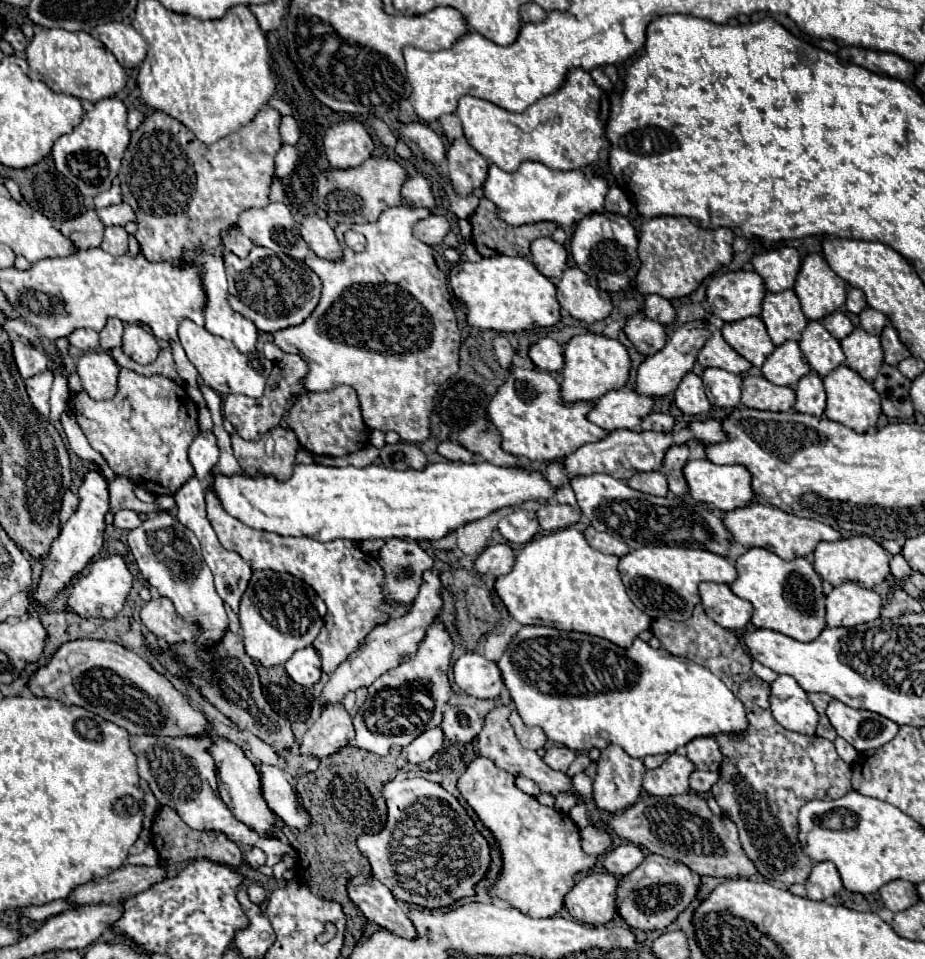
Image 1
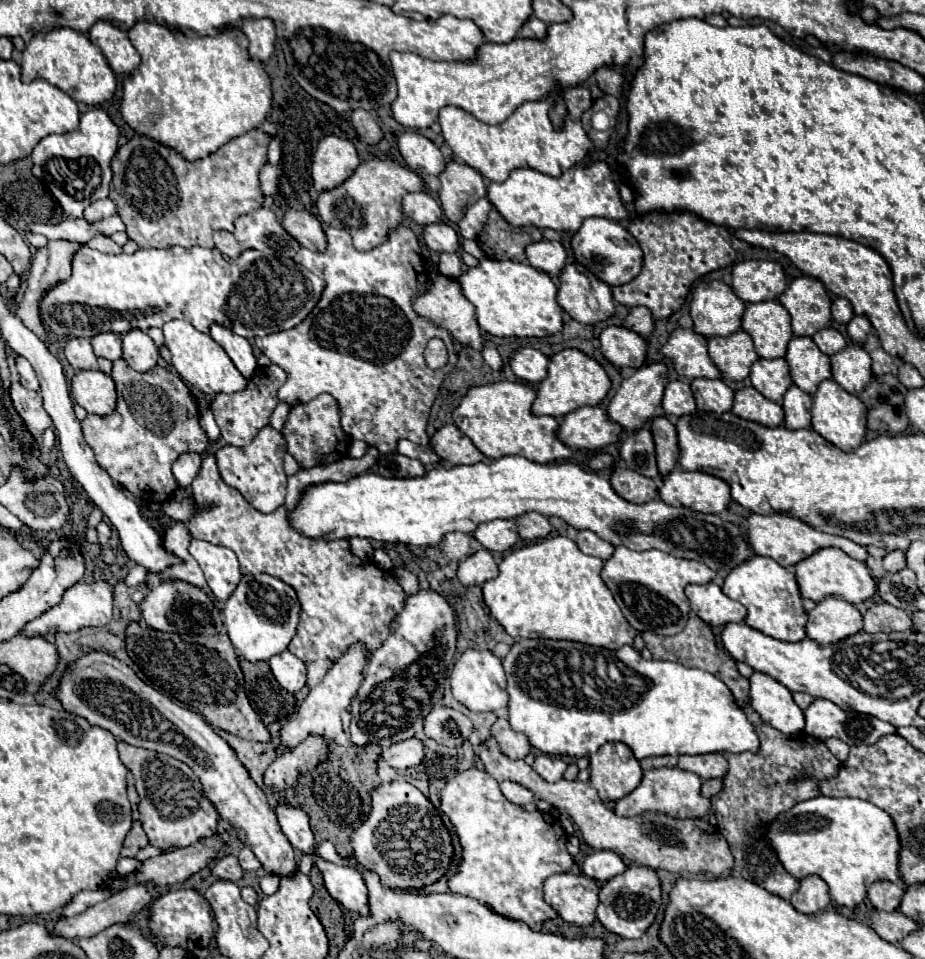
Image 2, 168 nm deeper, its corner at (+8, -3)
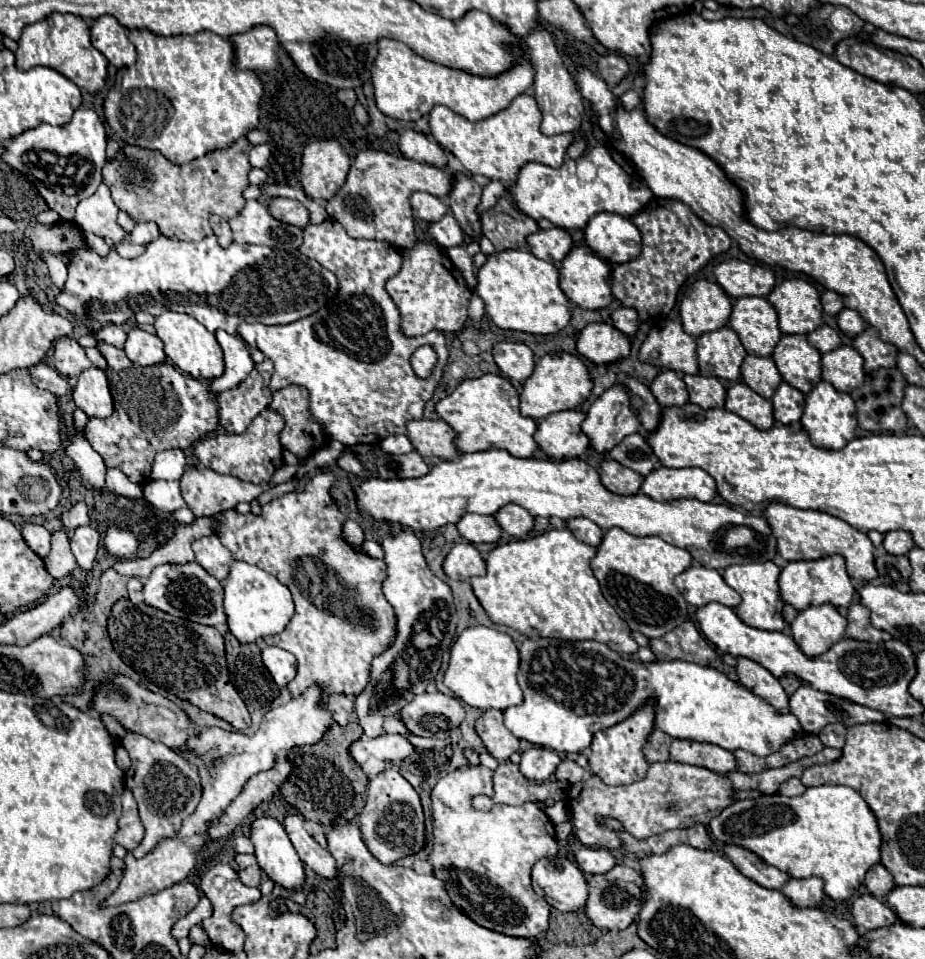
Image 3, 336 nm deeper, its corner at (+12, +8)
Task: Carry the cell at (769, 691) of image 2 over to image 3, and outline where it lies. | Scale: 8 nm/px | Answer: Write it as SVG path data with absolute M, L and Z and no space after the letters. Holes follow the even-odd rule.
M738 657L736 659L736 673L738 681L748 687L754 695L764 699L768 705L776 707L778 711L786 713L788 711L788 695L784 693L780 681L762 665L758 665L752 659Z

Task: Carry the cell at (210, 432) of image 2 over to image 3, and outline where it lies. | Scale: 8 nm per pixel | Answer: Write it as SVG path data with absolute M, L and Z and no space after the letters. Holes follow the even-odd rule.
M216 331L216 339L224 353L224 373L212 379L212 391L222 393L238 387L254 369L254 361L246 349L246 343L238 335Z

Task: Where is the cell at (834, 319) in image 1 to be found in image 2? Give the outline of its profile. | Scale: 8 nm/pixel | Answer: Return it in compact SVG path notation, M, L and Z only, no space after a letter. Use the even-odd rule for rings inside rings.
M824 328L824 330L820 330L820 332L816 332L816 334L812 336L812 340L814 340L814 342L818 344L818 348L820 348L824 354L828 354L828 356L836 354L838 350L842 350L842 348L846 346L844 336L842 336L836 328Z

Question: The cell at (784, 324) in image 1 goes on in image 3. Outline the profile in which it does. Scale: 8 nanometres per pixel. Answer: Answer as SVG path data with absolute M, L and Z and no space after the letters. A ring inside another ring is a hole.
M740 297L740 299L736 299L732 303L732 315L728 319L728 327L738 333L746 353L758 355L758 357L770 357L776 343L782 337L782 333L778 329L778 315L776 315L774 307L764 297Z

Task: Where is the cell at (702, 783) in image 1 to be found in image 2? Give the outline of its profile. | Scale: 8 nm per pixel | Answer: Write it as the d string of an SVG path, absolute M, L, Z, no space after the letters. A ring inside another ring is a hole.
M710 778L710 780L704 780L704 782L702 782L700 794L702 794L704 798L714 796L716 792L720 792L720 780L718 780L718 778Z

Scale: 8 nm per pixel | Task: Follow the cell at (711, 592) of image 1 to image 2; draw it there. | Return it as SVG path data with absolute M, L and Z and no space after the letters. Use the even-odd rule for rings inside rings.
M718 584L704 586L688 586L686 596L690 600L690 608L710 626L724 626L728 622L742 622L746 618L746 608L724 596Z

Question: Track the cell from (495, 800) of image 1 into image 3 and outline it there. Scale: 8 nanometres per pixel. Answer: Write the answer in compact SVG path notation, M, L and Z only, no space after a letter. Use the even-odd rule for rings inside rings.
M470 765L466 769L456 769L442 777L432 789L432 853L428 853L428 861L434 867L434 877L444 883L452 905L480 927L508 937L538 939L548 931L550 905L534 893L530 885L530 871L538 859L554 857L558 853L554 825L536 803L524 803L518 807L494 805L490 811L476 811L472 807L472 799L476 795L494 795L492 771L488 767Z

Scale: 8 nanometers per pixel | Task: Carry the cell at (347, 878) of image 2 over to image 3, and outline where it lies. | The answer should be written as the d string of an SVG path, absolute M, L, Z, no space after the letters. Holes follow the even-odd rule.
M288 815L284 821L284 829L294 845L294 849L298 851L300 859L312 867L318 875L322 877L336 877L336 863L332 861L332 855L322 849L312 837L310 833L304 829L304 823L298 815Z

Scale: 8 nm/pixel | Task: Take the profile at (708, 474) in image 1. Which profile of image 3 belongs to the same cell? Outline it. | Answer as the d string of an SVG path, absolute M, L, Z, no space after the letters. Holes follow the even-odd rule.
M658 467L648 477L644 477L640 491L652 497L654 501L674 501L674 499L712 501L716 497L716 483L708 473L696 467L688 469Z

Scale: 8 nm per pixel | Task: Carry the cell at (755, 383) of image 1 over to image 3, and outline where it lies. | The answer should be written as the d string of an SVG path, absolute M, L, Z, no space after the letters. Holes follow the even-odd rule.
M736 383L734 387L728 389L726 409L736 413L738 417L746 419L760 431L766 431L774 425L772 403L768 399L760 397L758 393L752 393L752 389L748 389L748 385L744 385L744 383Z

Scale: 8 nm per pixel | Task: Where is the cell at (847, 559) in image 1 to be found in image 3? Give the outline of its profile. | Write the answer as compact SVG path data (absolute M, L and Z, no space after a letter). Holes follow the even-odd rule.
M830 555L824 559L816 559L816 561L790 561L780 571L778 589L780 589L782 601L794 607L796 611L804 611L808 607L824 605L824 603L830 603L836 609L850 607L856 595L856 589L852 585L852 579L846 573L846 565L840 555Z

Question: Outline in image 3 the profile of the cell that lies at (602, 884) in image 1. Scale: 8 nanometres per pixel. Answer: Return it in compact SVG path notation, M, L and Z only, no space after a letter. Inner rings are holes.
M548 857L532 867L532 887L558 911L578 911L588 899L588 885L570 859Z

